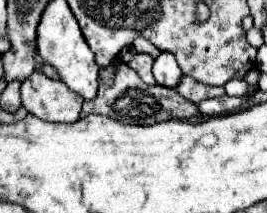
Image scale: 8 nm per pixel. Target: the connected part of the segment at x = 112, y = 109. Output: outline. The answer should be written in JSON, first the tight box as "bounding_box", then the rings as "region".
{"bounding_box":[81,62,201,126],"region":[[[117,62],[113,84],[105,84],[103,80],[99,80],[99,94],[95,100],[83,104],[81,118],[87,114],[105,114],[123,124],[143,124],[143,126],[147,126],[147,124],[151,126],[151,124],[157,124],[163,120],[173,120],[173,118],[179,118],[179,120],[201,118],[201,112],[193,102],[179,96],[173,88],[165,88],[159,84],[155,84],[155,86],[143,84],[143,80],[139,80],[137,72],[133,72],[125,62]]]}

